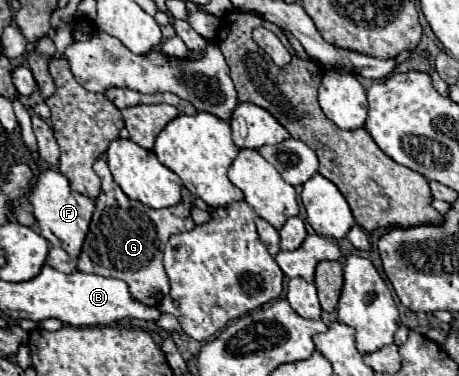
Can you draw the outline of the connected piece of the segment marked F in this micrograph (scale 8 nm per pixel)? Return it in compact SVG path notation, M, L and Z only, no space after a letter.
M54 169L42 171L32 187L30 203L34 205L34 217L36 217L36 229L40 235L50 241L50 245L62 247L70 257L78 257L84 237L88 233L88 225L94 213L94 201L70 187L70 181Z

